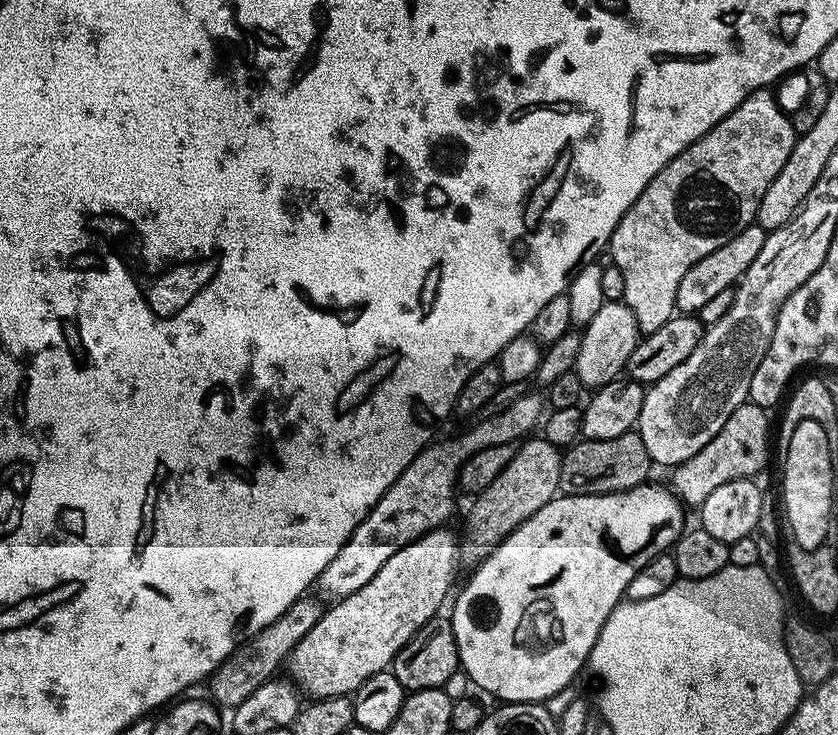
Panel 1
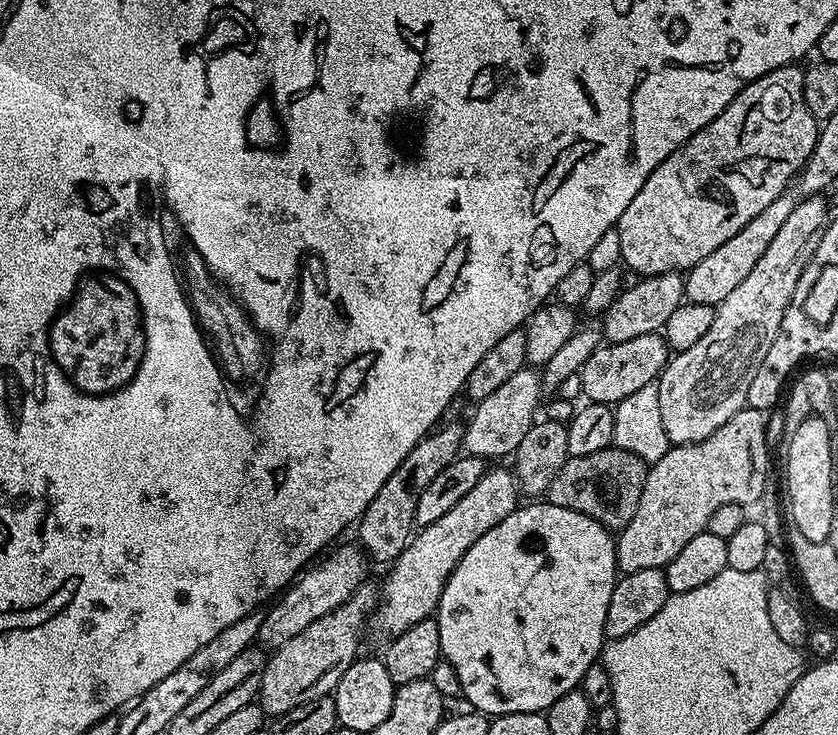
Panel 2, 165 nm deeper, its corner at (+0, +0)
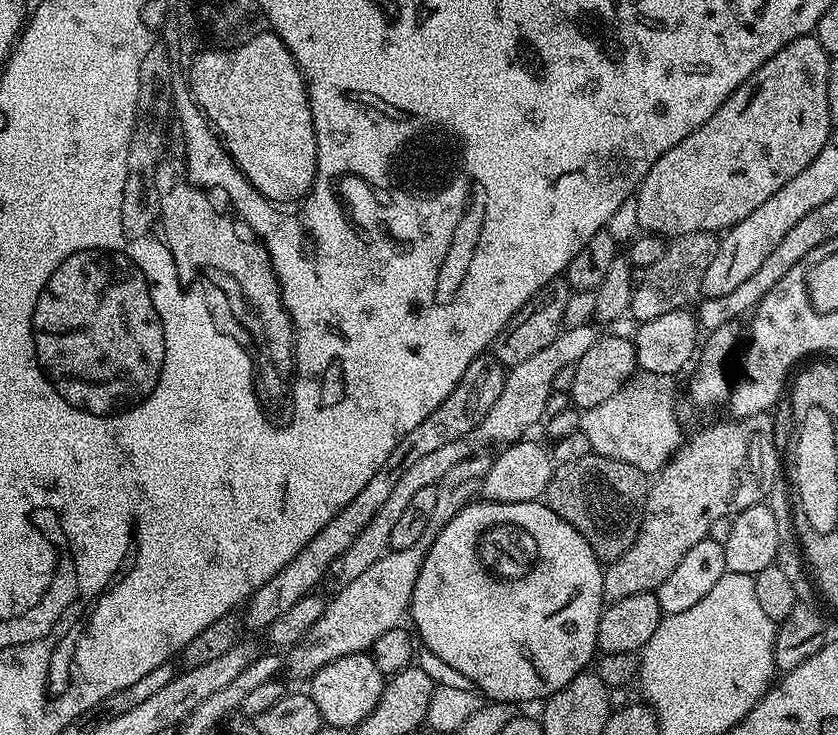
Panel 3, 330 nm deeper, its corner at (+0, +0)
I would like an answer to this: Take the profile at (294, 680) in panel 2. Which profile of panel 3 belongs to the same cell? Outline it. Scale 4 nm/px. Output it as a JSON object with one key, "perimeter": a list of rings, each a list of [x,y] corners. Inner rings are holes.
{"perimeter":[[[473,454],[458,462],[458,466],[450,466],[447,474],[437,482],[438,506],[434,506],[434,514],[428,523],[427,534],[414,546],[397,552],[389,551],[370,570],[365,570],[354,582],[343,585],[336,597],[328,600],[326,610],[318,622],[308,631],[308,635],[291,649],[286,656],[286,672],[296,680],[307,681],[315,672],[322,670],[330,662],[342,658],[346,654],[368,652],[386,630],[397,627],[400,620],[405,619],[412,603],[414,582],[418,580],[420,567],[424,564],[424,553],[432,545],[432,537],[442,534],[446,522],[458,514],[467,504],[473,503],[481,495],[484,479],[493,462],[491,455]]]}

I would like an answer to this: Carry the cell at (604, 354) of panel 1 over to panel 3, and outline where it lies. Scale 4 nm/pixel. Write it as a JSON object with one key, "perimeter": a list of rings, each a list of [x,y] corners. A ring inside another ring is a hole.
{"perimeter":[[[691,232],[685,236],[675,237],[665,247],[662,258],[658,258],[658,262],[654,262],[654,266],[643,269],[641,276],[644,277],[641,280],[639,277],[638,283],[633,287],[631,319],[634,318],[636,322],[643,322],[650,318],[659,318],[661,314],[670,314],[670,310],[678,310],[691,305],[691,300],[694,299],[693,301],[695,301],[701,295],[702,274],[706,274],[706,266],[710,266],[710,258],[714,258],[714,254],[718,254],[719,245],[717,233],[714,232]]]}

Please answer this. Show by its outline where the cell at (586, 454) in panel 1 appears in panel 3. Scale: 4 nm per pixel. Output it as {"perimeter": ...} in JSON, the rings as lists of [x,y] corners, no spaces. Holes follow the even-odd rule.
{"perimeter":[[[590,454],[553,467],[542,500],[558,518],[574,526],[574,530],[586,538],[590,550],[594,550],[601,562],[611,562],[630,550],[644,517],[649,487],[649,477],[637,467]]]}

